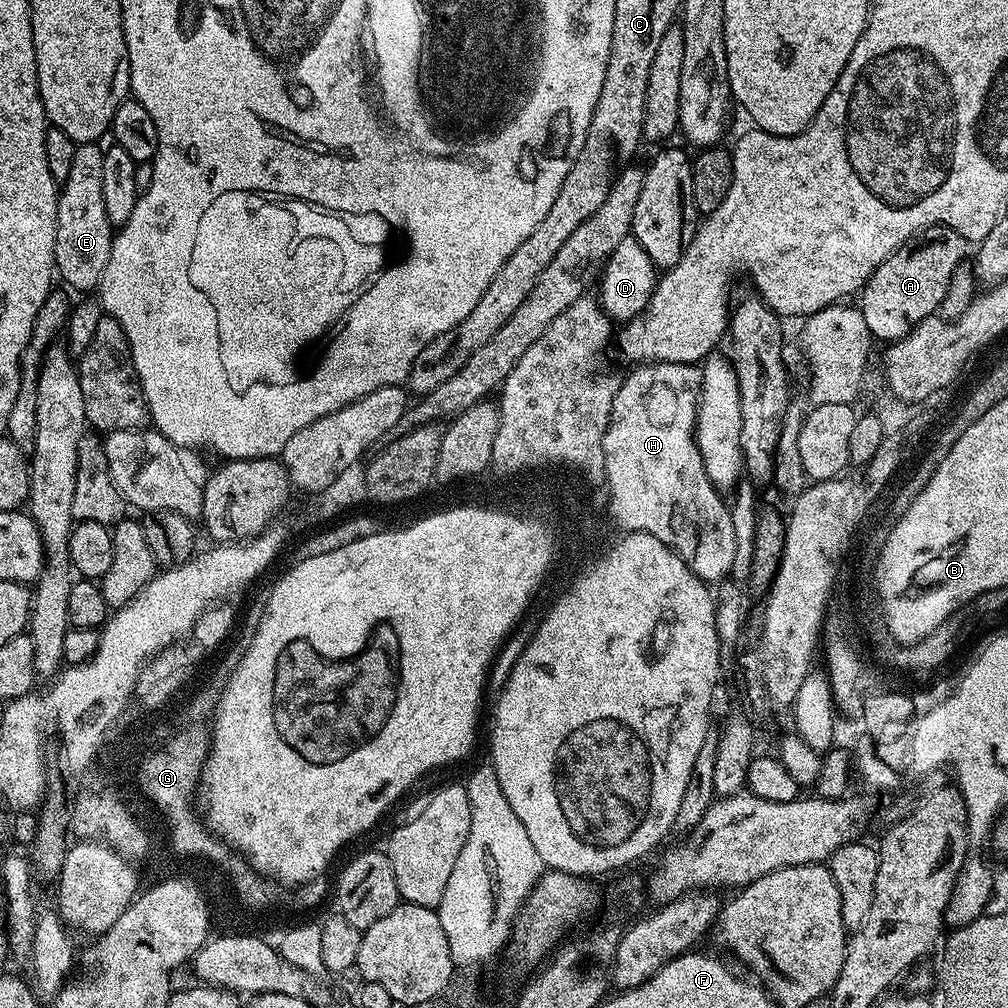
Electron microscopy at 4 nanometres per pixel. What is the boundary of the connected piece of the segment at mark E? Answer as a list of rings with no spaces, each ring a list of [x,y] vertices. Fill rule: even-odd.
[[[99,143],[79,145],[70,165],[70,174],[59,185],[56,198],[56,237],[54,238],[55,271],[76,294],[88,294],[99,289],[102,270],[110,262],[114,225],[108,221],[106,206],[102,206],[102,158],[104,148]]]

